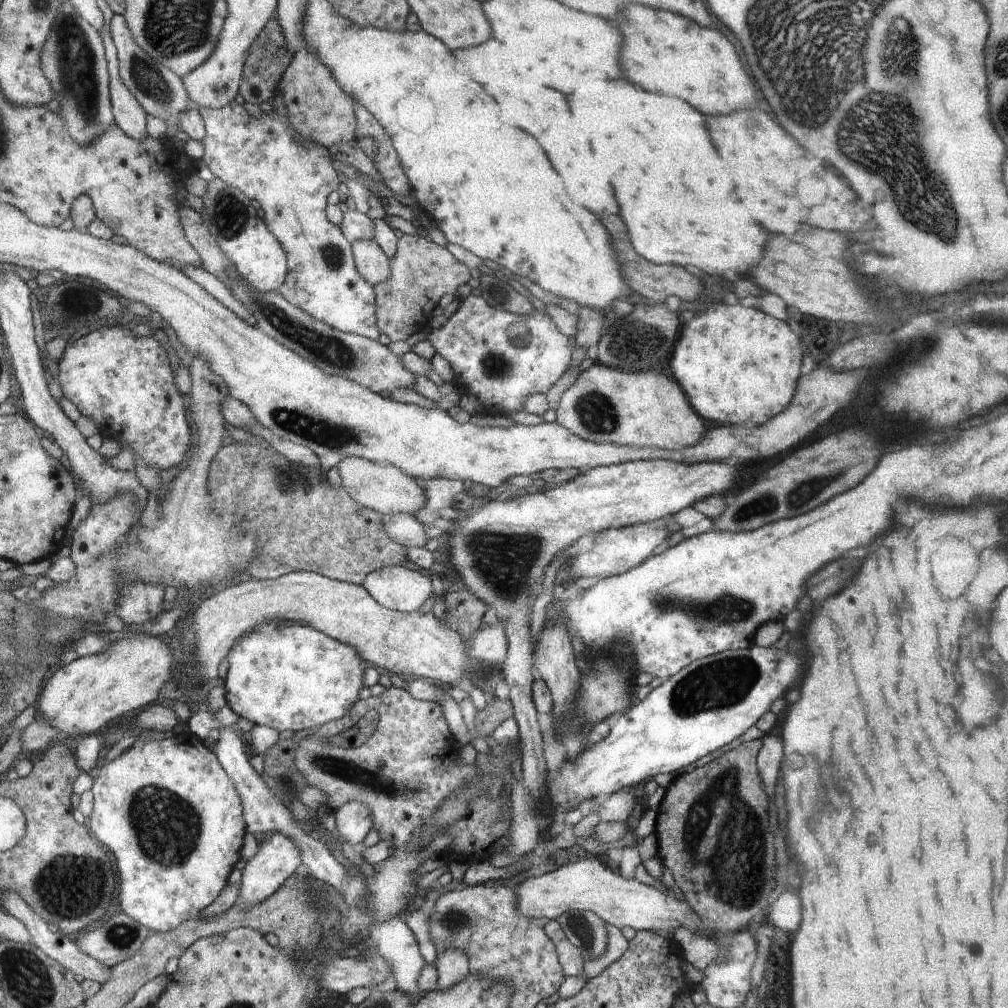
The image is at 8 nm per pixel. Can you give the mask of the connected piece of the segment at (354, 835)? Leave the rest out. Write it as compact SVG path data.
M350 801L334 811L338 836L357 848L362 847L372 828L372 814L362 802Z

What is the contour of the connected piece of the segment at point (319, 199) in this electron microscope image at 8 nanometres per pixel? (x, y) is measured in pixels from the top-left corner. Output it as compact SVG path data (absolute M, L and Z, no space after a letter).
M277 86L271 100L276 108L272 114L264 114L262 118L252 117L244 105L236 101L223 109L201 107L207 123L206 154L203 160L216 177L222 178L230 186L240 188L248 198L260 203L267 226L287 252L287 278L278 292L318 322L327 323L345 333L356 333L377 340L380 332L375 287L359 273L352 243L344 238L341 228L334 226L326 216L328 194L338 188L333 160L330 160L329 151L322 144L308 140L294 130Z

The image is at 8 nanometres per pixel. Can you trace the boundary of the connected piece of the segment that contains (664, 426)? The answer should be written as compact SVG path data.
M597 361L562 394L556 414L556 422L572 434L587 441L618 446L680 451L698 445L706 432L705 420L690 408L684 392L672 378L606 368Z

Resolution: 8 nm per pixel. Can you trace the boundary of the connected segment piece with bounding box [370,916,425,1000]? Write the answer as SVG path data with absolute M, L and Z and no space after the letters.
M392 916L380 922L380 926L376 926L370 936L376 942L378 954L388 960L388 966L392 966L396 988L418 1000L423 994L418 988L418 976L425 961L412 930L400 917Z

